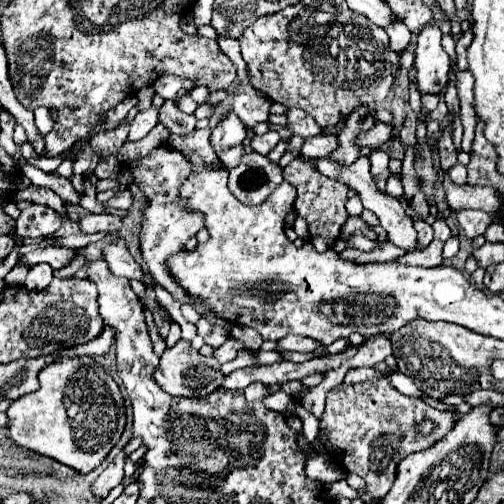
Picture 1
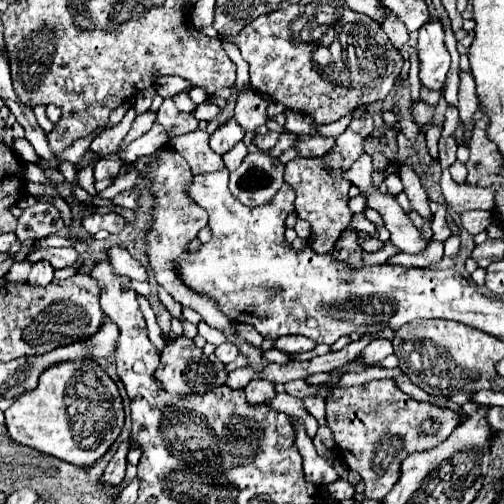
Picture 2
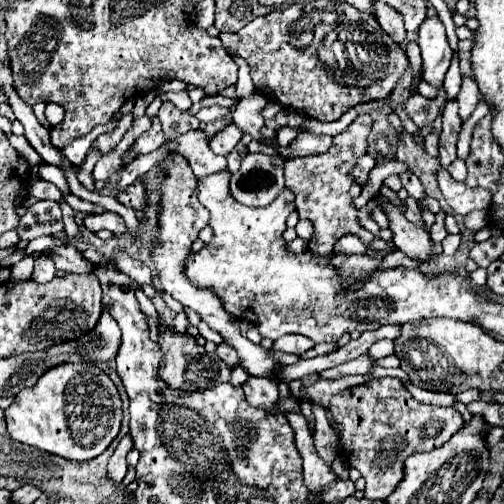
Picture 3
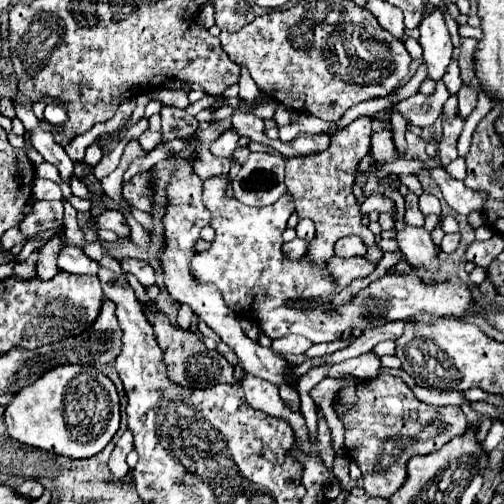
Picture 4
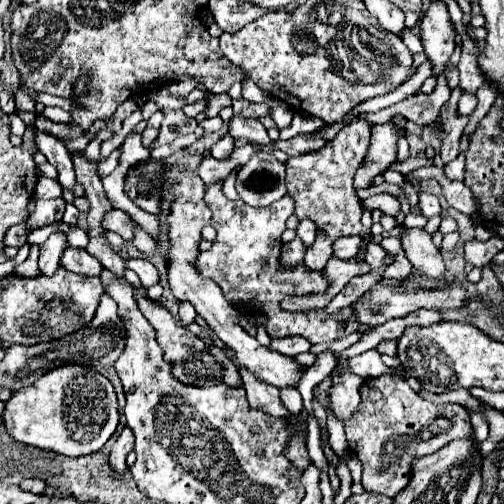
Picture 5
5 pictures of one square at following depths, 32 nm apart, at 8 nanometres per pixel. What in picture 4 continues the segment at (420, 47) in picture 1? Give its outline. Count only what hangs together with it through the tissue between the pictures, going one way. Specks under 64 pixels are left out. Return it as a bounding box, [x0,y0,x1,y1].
[418,8,452,80]

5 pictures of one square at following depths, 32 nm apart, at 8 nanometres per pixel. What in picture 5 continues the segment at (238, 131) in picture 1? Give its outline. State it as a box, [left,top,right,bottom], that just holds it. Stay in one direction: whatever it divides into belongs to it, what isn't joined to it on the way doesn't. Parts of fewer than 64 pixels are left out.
[210,134,234,160]

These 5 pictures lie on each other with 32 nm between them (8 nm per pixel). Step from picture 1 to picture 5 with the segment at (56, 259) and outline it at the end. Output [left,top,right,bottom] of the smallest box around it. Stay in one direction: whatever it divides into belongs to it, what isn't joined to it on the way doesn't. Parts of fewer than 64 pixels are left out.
[60,248,104,276]

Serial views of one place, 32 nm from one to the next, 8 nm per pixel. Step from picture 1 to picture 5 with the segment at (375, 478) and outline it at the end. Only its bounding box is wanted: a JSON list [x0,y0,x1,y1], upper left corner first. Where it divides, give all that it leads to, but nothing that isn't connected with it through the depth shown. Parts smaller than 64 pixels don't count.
[344,374,474,498]

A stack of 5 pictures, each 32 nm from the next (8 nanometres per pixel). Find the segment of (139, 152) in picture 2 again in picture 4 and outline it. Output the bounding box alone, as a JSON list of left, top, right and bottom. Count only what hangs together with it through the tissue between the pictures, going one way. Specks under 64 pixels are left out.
[140,114,160,152]

